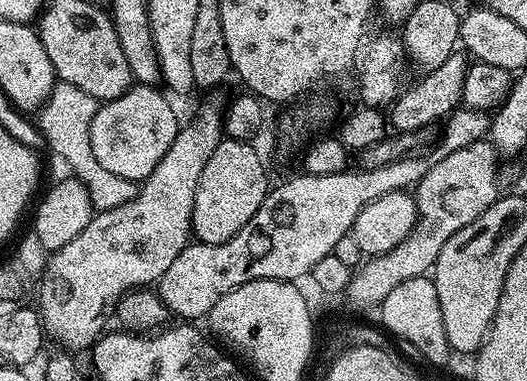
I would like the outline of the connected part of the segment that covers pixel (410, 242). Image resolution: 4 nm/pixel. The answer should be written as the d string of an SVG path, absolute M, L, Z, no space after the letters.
M483 139L476 143L470 143L450 155L444 156L439 161L433 162L430 170L418 181L412 193L414 206L418 209L418 218L412 231L400 244L392 247L392 251L363 260L362 264L351 272L350 282L347 283L344 292L346 297L350 296L351 303L381 306L382 300L386 298L388 291L392 291L392 287L396 287L396 283L402 283L409 277L421 277L429 274L440 255L440 247L444 247L446 240L460 227L472 223L472 219L476 219L476 215L488 211L490 204L498 200L500 196L498 184L502 181L502 173L498 170L498 161L500 162L500 157L496 148L491 145L489 140Z

